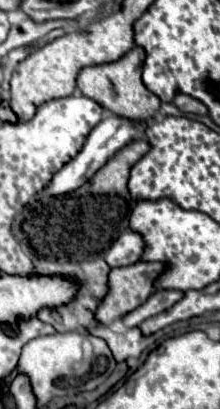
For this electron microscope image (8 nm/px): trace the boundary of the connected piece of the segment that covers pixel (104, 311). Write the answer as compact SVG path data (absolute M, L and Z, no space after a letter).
M137 261L129 267L111 269L107 277L109 291L99 301L95 309L95 319L99 325L109 325L121 319L129 311L137 309L155 291L155 277L165 269L163 263L143 263Z

